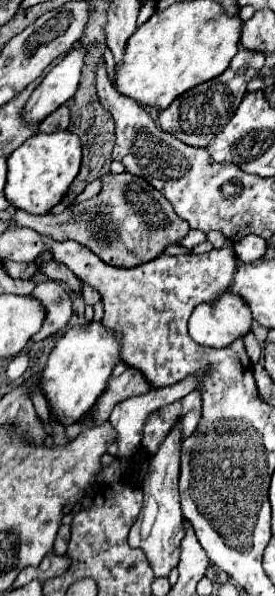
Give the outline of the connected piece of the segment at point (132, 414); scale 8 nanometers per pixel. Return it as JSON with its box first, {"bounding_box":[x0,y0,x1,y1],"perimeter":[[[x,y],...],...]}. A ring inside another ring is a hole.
{"bounding_box":[110,373,206,456],"perimeter":[[[206,373],[188,376],[180,384],[156,388],[154,392],[120,402],[110,414],[112,426],[118,432],[118,454],[134,456],[142,446],[140,438],[142,438],[142,428],[146,418],[158,408],[184,398],[188,392],[194,392],[204,375]]]}

